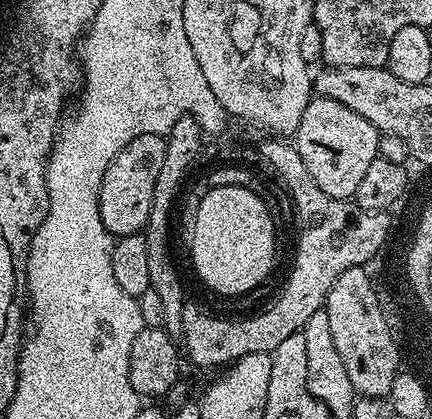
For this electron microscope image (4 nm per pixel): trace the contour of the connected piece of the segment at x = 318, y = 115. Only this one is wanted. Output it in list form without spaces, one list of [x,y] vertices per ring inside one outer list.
[[[320,98],[310,99],[308,106],[303,110],[303,118],[295,133],[299,158],[303,158],[307,171],[311,173],[311,178],[315,178],[315,186],[319,186],[319,190],[323,190],[323,194],[336,200],[348,200],[353,197],[355,190],[359,190],[359,182],[363,178],[363,174],[370,168],[371,162],[378,159],[378,139],[377,128],[371,126],[371,122],[367,122],[367,118],[359,118],[359,114],[355,114],[355,110],[347,110],[347,106],[339,106],[339,102]]]

